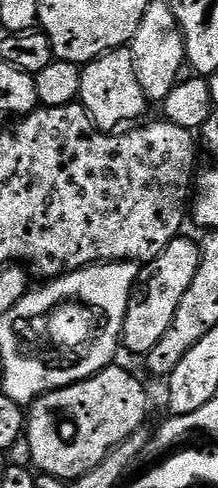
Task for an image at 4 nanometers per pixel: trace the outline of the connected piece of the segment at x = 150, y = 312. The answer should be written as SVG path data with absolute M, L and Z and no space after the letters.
M180 235L149 262L140 268L135 285L131 288L129 303L123 320L123 336L121 345L131 353L146 355L157 347L161 335L171 329L173 315L177 315L177 307L181 299L185 299L185 291L193 283L193 275L197 275L199 266L200 246L186 241L186 236Z

